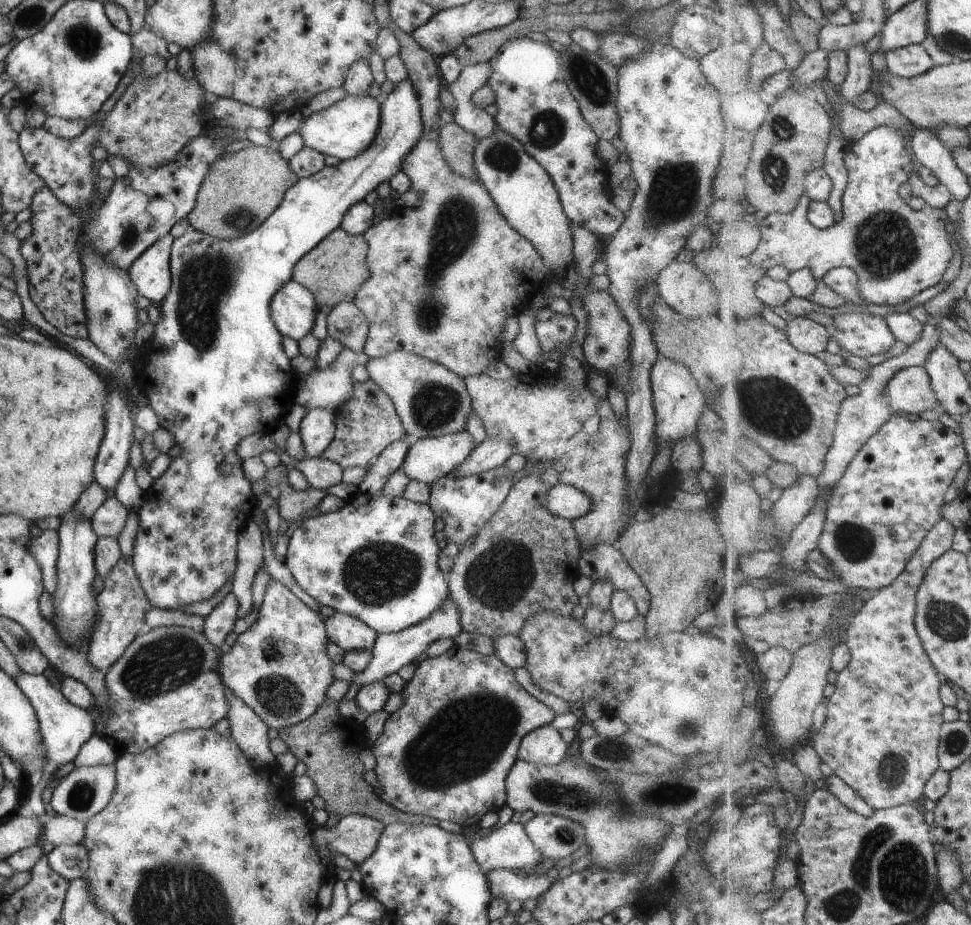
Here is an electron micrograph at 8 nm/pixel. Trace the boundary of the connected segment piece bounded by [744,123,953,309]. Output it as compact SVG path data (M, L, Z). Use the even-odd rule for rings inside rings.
M905 124L903 128L879 126L857 141L845 146L843 164L848 174L848 183L842 194L842 219L826 230L820 230L809 222L808 213L811 200L807 194L799 200L799 205L791 214L771 214L758 218L762 233L761 245L757 252L744 264L769 270L775 265L782 265L790 273L801 268L809 268L815 281L815 292L808 298L815 305L834 309L845 302L855 305L899 306L917 296L919 292L937 286L953 260L953 246L947 234L947 214L944 209L924 206L913 210L901 196L899 186L907 183L909 176L923 166L912 154L913 132L917 128Z

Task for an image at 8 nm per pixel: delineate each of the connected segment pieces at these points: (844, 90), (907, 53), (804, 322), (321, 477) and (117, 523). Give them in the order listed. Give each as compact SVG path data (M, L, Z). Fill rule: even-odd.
M853 46L846 52L849 62L849 73L845 83L841 85L841 99L853 104L861 100L863 95L870 93L873 82L873 68L871 68L871 54L864 46Z
M922 45L891 50L886 54L886 63L891 74L907 80L928 74L938 66Z
M806 317L789 320L785 332L799 352L811 355L823 354L827 350L829 337L833 336L831 329Z
M317 457L288 462L291 468L303 474L309 484L308 488L313 490L325 490L342 482L342 469L329 460Z
M109 496L89 520L91 530L95 532L97 538L117 538L123 530L128 514L128 510L117 502L117 498Z

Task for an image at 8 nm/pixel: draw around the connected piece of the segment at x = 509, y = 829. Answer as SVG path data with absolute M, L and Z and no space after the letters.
M510 820L468 845L473 860L486 874L497 868L533 872L542 860L541 854L525 834L525 828L519 822Z

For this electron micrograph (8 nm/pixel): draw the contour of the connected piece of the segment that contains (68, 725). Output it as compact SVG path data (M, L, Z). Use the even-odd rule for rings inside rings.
M21 671L15 676L14 682L19 686L27 700L29 700L39 722L39 734L41 734L43 748L45 748L45 760L43 760L41 773L27 786L29 788L27 796L23 794L19 807L12 816L38 818L45 813L40 796L43 788L49 782L51 774L59 768L59 765L63 766L75 759L81 744L87 738L91 738L91 735L94 733L94 721L88 711L67 702L61 695L61 692L47 682L45 676L25 674Z

